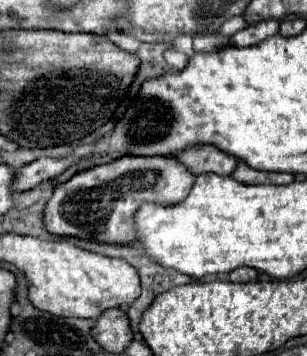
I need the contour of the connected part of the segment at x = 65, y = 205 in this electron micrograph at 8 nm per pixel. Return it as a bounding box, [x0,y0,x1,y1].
[43,155,195,245]

